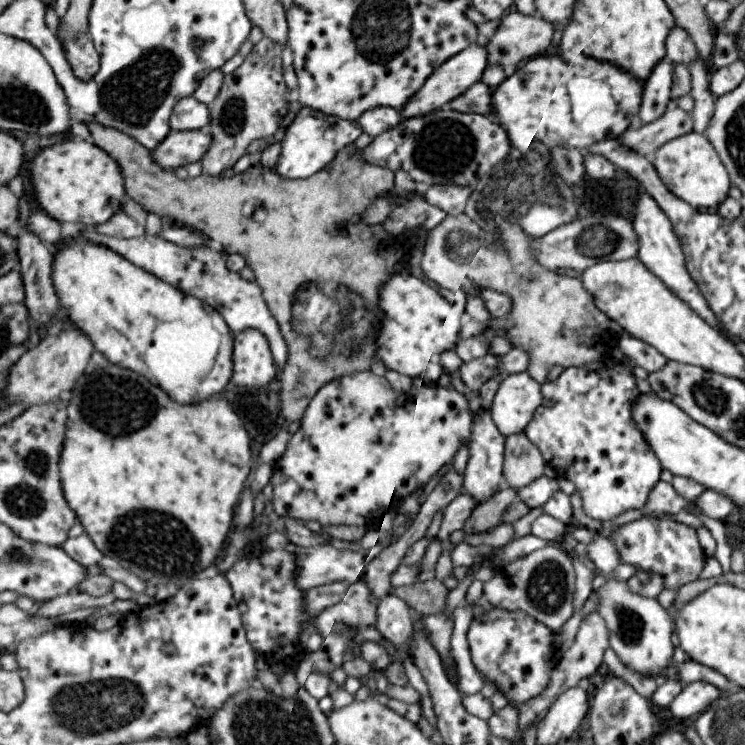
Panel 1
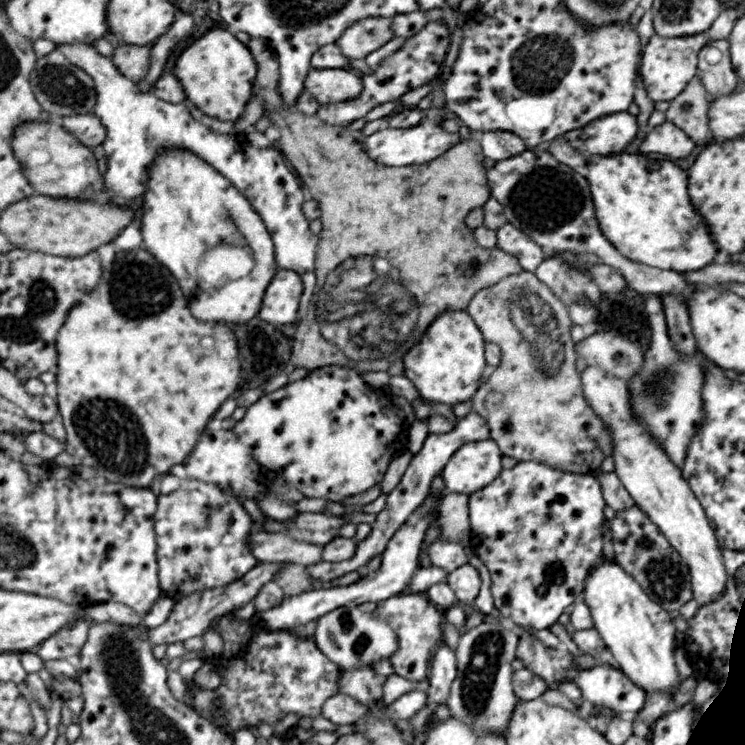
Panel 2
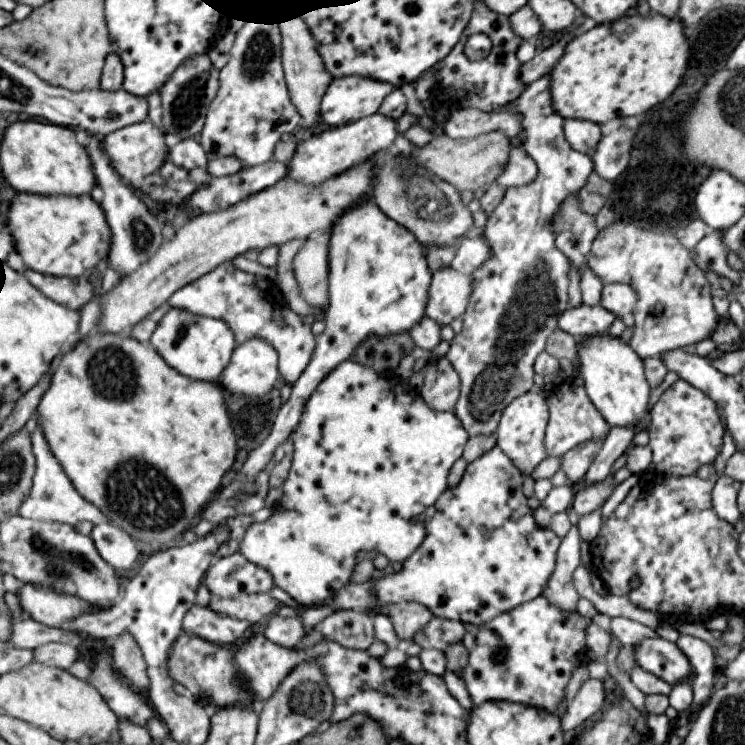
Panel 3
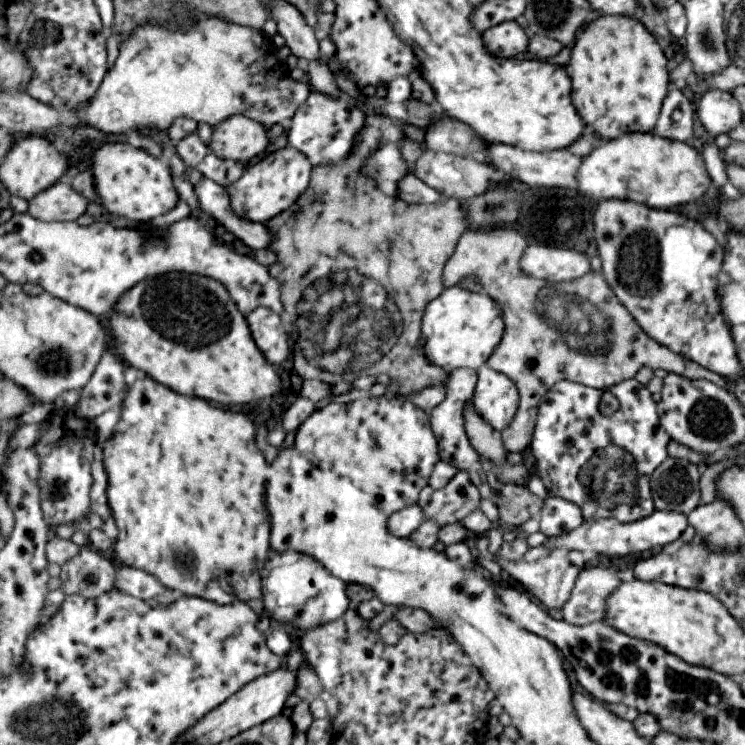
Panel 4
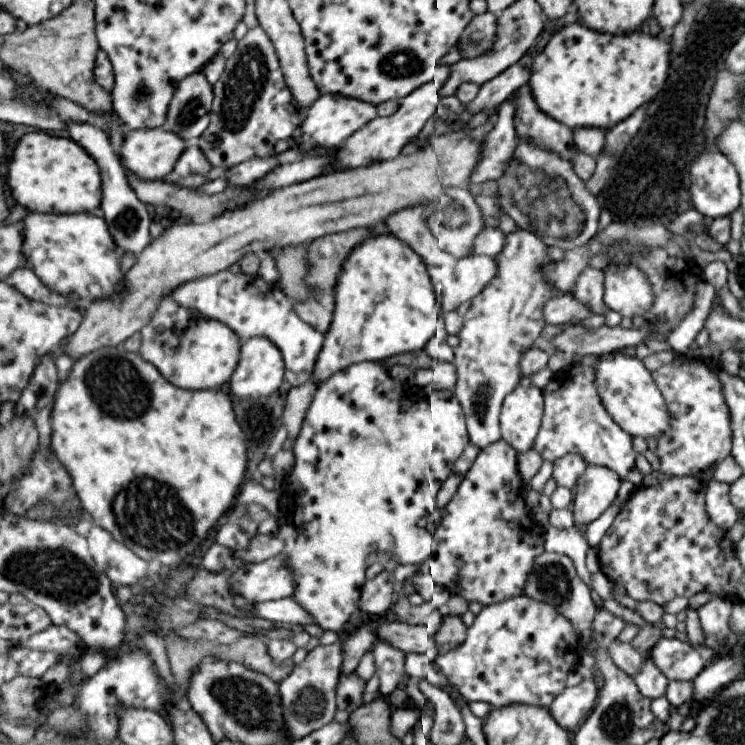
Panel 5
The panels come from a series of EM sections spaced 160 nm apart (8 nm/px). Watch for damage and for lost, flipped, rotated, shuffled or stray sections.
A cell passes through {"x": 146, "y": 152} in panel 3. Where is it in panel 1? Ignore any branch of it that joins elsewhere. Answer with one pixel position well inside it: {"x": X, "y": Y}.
{"x": 182, "y": 149}

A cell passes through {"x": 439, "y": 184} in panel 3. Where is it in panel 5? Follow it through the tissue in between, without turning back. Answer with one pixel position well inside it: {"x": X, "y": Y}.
{"x": 447, "y": 219}

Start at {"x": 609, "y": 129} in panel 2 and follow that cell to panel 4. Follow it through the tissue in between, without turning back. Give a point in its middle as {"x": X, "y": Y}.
{"x": 508, "y": 40}

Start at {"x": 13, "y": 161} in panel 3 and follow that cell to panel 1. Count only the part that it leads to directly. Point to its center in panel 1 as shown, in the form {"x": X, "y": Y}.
{"x": 78, "y": 183}

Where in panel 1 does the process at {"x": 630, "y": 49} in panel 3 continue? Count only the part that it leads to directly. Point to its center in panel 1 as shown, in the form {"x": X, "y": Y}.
{"x": 561, "y": 97}

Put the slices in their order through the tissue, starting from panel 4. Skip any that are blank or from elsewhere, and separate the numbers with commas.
4, 2, 1, 5, 3

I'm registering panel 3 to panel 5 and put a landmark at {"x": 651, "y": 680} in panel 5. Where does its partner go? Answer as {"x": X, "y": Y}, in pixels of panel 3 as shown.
{"x": 651, "y": 688}

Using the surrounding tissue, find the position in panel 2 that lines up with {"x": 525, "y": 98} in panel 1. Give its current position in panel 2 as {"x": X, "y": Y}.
{"x": 639, "y": 188}

